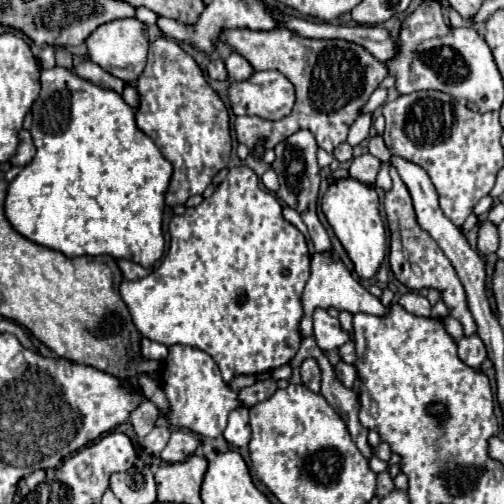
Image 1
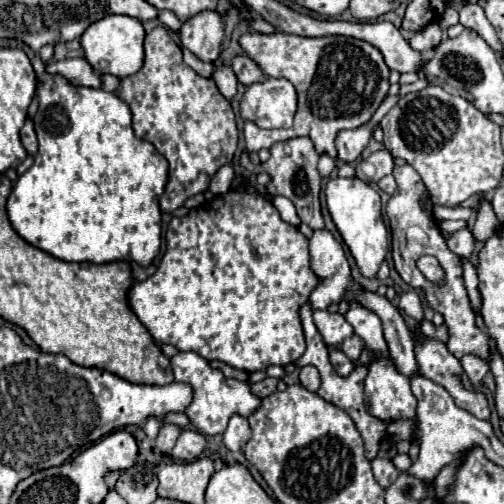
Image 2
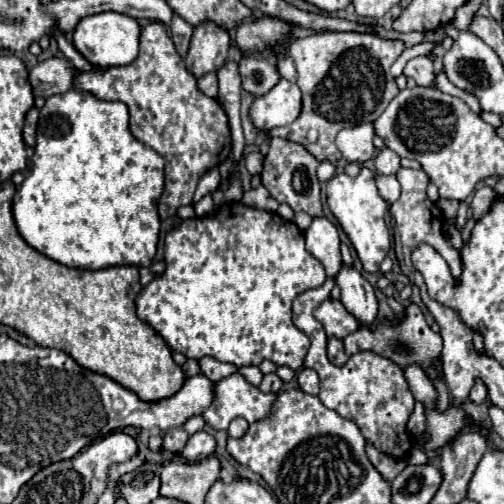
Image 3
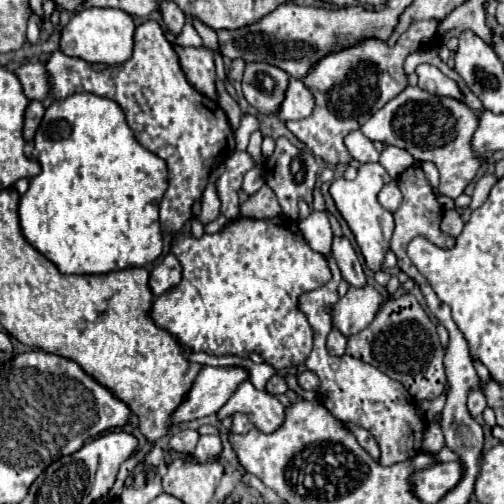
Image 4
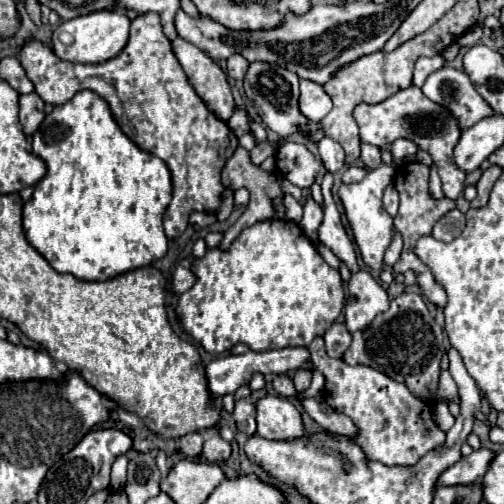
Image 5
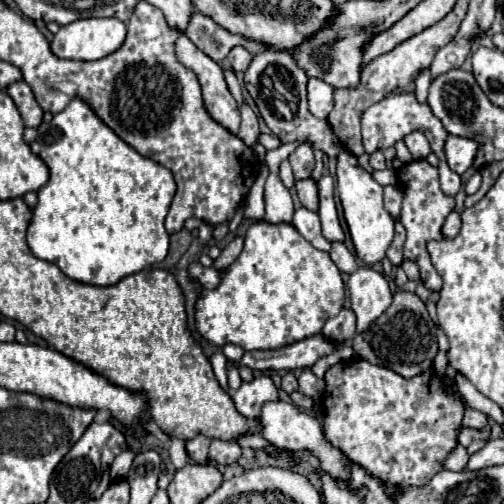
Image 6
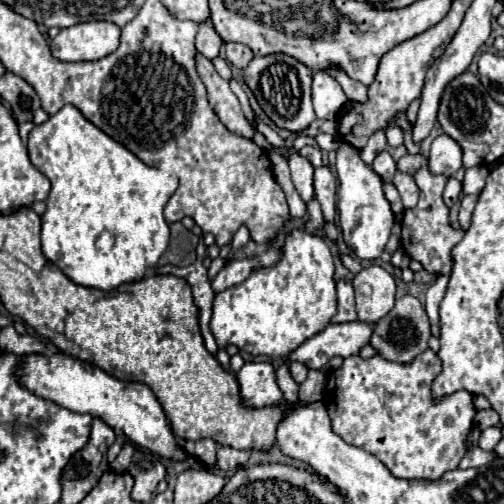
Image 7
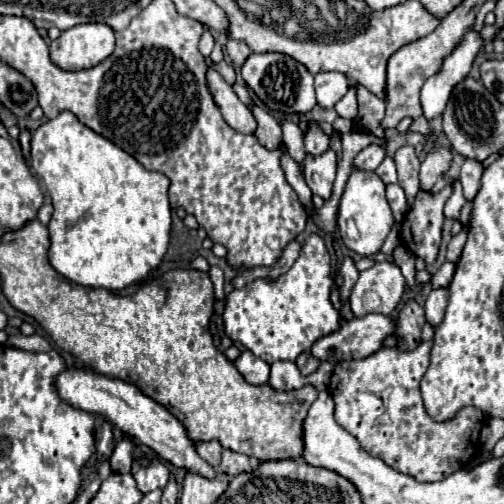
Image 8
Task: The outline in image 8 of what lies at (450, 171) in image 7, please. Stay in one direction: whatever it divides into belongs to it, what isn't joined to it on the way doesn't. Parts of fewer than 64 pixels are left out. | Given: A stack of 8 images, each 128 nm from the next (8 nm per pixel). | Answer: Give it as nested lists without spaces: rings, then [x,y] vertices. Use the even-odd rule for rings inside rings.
[[[434,146],[432,152],[426,154],[426,160],[420,168],[420,186],[422,190],[430,190],[450,168],[452,150],[446,146]]]

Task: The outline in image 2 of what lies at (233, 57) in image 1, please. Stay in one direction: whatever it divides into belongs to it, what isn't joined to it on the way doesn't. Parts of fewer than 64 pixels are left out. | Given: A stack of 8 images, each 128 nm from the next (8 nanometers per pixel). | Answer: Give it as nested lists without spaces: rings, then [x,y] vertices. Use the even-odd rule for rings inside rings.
[[[244,54],[232,58],[232,70],[234,70],[238,82],[242,82],[244,86],[250,86],[254,82],[262,82],[266,78],[264,72],[258,68],[258,64]]]

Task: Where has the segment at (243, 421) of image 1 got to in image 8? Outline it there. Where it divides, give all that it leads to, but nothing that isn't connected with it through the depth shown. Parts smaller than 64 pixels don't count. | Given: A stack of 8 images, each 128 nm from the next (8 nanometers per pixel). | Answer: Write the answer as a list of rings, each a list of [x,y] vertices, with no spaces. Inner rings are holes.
[[[244,350],[240,354],[240,358],[234,362],[234,366],[238,368],[238,372],[244,376],[244,380],[248,384],[268,384],[268,376],[270,376],[270,364],[252,356],[252,352]]]

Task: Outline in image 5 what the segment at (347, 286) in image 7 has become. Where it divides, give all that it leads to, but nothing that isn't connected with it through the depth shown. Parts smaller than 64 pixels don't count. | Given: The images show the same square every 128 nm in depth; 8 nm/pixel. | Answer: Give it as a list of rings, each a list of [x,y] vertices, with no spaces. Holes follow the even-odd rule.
[[[334,322],[332,328],[324,334],[324,342],[326,342],[326,350],[330,358],[342,358],[342,354],[348,350],[350,346],[350,332],[346,330],[346,326],[342,322]]]

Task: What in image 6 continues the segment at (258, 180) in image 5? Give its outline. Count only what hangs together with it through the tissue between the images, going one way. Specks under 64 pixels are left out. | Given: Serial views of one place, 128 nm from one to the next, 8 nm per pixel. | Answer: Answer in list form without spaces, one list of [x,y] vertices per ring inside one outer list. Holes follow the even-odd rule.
[[[236,236],[234,240],[222,248],[220,255],[213,262],[213,267],[220,270],[230,266],[238,258],[238,254],[242,252],[242,244],[244,244],[244,238]]]

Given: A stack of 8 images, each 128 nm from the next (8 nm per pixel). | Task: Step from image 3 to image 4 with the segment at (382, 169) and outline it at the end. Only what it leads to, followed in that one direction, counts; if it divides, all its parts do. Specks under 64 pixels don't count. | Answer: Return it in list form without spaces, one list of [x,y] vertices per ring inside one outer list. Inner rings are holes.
[[[386,146],[384,152],[380,154],[380,164],[396,180],[406,168],[410,168],[414,164],[414,158],[406,150],[402,150],[398,146]]]

